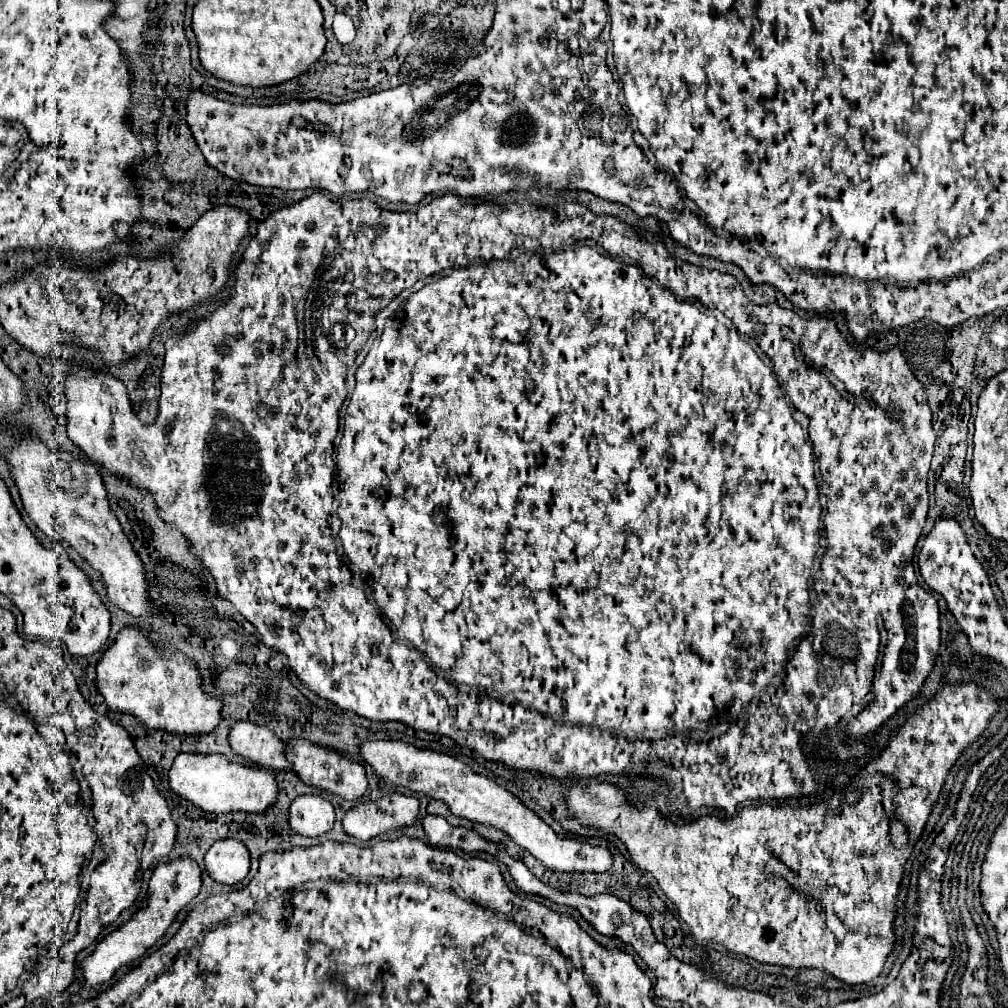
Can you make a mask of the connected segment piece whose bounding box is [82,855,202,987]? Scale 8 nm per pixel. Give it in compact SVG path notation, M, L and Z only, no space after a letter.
M190 855L178 857L168 863L158 863L150 877L144 909L140 913L136 913L134 919L124 923L120 929L106 935L98 943L96 951L88 959L84 959L82 971L84 971L86 987L96 987L96 985L106 983L120 967L124 967L124 965L132 963L134 959L138 959L140 955L144 955L146 949L150 949L166 933L166 929L172 925L172 921L180 913L180 909L184 905L188 905L200 893L200 887L202 887L202 869Z

